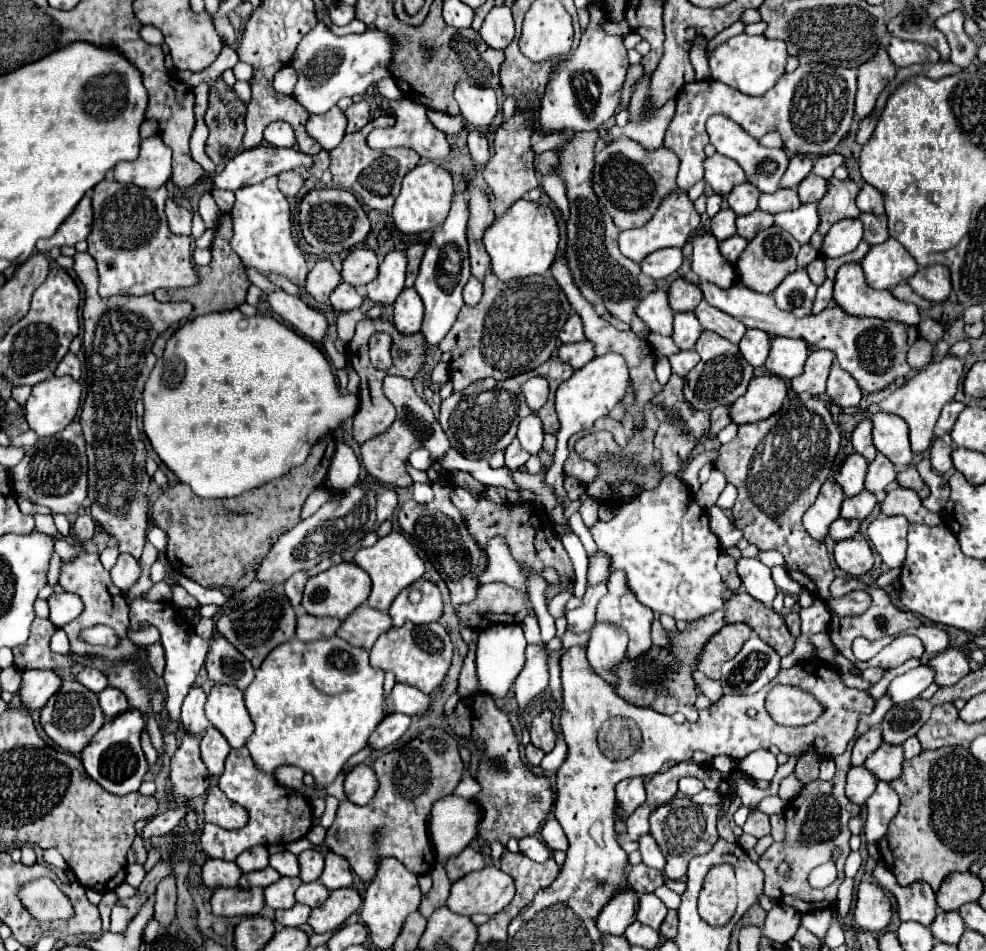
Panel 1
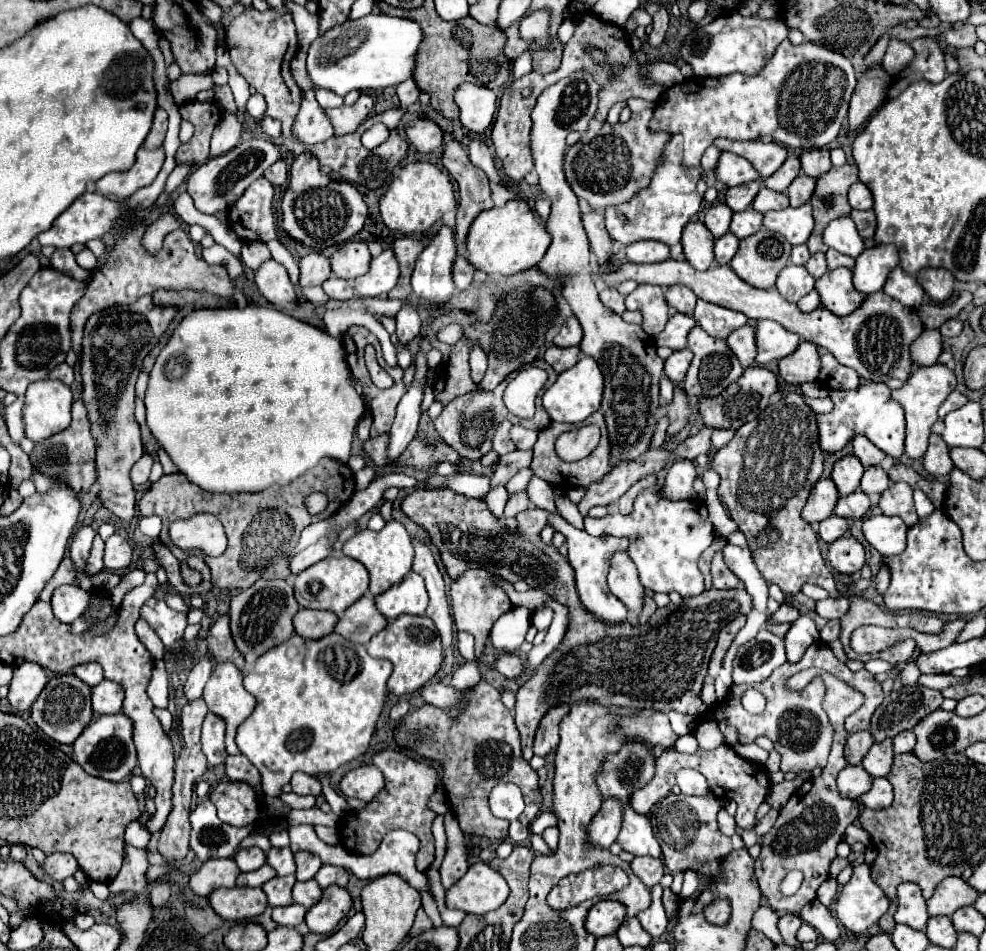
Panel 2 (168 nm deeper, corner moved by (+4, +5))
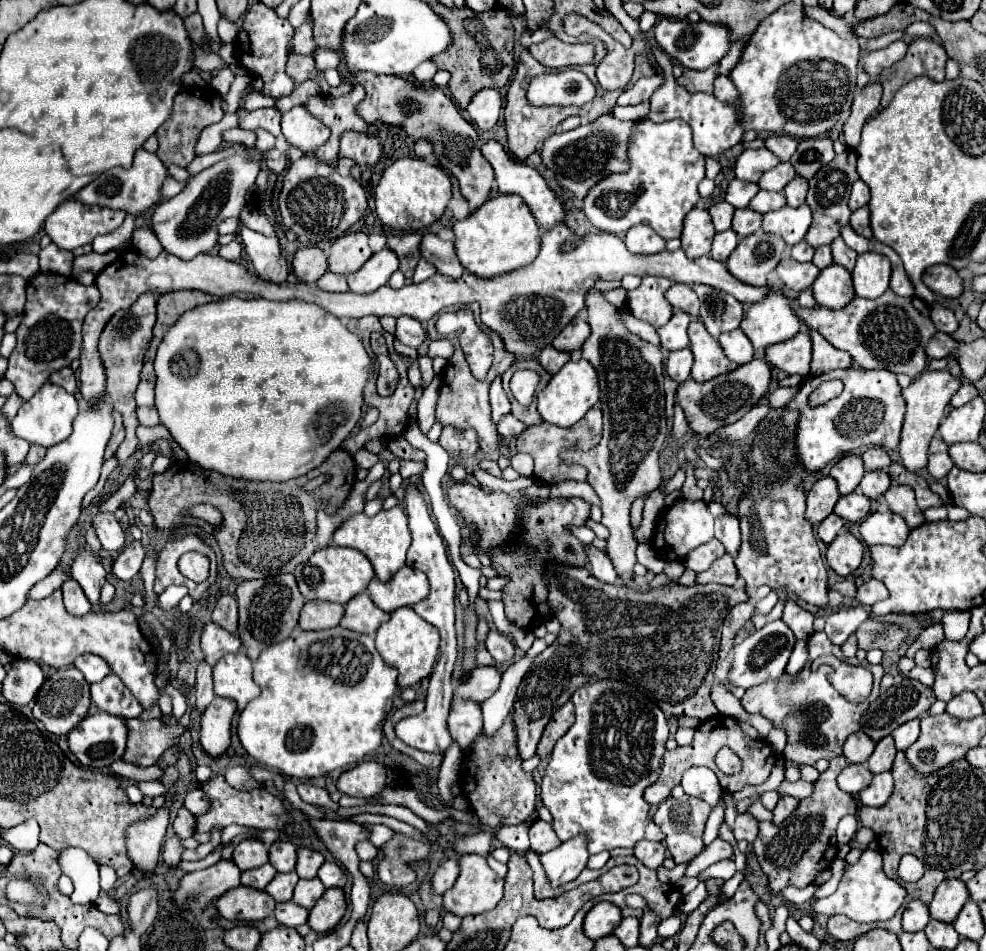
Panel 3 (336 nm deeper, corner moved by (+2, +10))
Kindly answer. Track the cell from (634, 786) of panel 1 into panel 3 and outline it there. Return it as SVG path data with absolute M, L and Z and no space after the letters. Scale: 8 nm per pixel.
M576 836L576 840L562 842L556 850L542 854L540 860L544 864L550 886L558 888L572 882L586 868L588 856L590 854L584 848L584 840L580 840L580 836Z

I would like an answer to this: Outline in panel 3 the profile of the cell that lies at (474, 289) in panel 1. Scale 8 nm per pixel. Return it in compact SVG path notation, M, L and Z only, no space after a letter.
M424 234L420 242L420 254L436 268L438 274L448 278L460 278L464 274L464 266L460 266L454 242L444 242L436 234Z

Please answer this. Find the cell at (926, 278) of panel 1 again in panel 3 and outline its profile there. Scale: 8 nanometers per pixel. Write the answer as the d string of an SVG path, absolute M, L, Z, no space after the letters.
M936 264L924 272L924 284L942 298L958 298L962 294L962 278L952 266Z

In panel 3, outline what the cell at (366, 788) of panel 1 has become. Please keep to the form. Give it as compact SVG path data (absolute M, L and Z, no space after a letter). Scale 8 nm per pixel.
M362 762L338 778L338 790L346 796L374 798L386 788L386 766Z

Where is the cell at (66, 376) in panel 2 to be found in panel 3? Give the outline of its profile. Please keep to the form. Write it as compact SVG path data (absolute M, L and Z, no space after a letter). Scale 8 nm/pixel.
M70 368L56 370L56 372L50 376L50 382L52 382L52 384L58 384L58 386L62 386L62 388L66 388L70 394L74 394L76 388L78 388L76 376L74 376L74 372L72 372Z

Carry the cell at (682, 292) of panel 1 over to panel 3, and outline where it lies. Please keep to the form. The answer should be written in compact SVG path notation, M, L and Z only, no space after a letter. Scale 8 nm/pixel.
M672 284L666 292L666 300L674 310L682 310L690 316L698 316L700 302L696 300L696 292L688 284Z

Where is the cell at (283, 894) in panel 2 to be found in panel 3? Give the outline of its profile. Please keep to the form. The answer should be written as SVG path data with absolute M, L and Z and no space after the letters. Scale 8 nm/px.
M292 870L292 872L286 872L286 874L276 874L272 884L268 884L266 892L276 900L276 902L288 902L292 898L292 892L294 892L294 886L298 882L298 874Z

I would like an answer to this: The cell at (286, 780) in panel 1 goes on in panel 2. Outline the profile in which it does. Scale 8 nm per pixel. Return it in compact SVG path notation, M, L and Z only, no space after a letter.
M296 771L296 773L292 775L290 785L292 785L292 791L294 791L296 795L320 795L320 783L318 783L314 777L306 775L306 773Z

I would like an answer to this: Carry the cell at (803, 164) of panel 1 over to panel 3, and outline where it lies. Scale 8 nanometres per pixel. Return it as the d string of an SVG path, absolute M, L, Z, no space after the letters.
M782 162L782 164L778 164L776 168L764 172L762 178L758 180L758 186L760 186L762 190L768 190L768 192L782 192L784 186L786 186L794 176L796 176L796 172L794 172L792 164L790 164L790 162Z

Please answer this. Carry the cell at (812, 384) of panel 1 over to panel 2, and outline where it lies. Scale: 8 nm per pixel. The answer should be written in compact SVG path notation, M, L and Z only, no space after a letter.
M802 341L800 347L790 357L784 357L778 365L780 365L780 377L786 383L792 383L798 387L802 383L816 381L822 367L818 347L808 341Z

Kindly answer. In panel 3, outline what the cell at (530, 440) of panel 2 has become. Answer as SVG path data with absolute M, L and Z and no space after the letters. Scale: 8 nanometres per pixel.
M512 414L502 416L500 422L498 422L498 432L500 432L500 436L504 436L504 438L516 438L520 432L524 432L524 428L526 428L526 426L524 426L520 420L516 420Z

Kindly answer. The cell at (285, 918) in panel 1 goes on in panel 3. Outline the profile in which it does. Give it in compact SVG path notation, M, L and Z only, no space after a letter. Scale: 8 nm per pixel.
M284 902L284 904L276 904L276 920L282 924L282 926L288 926L288 928L298 928L302 924L306 924L308 920L308 910L294 904L294 902Z

